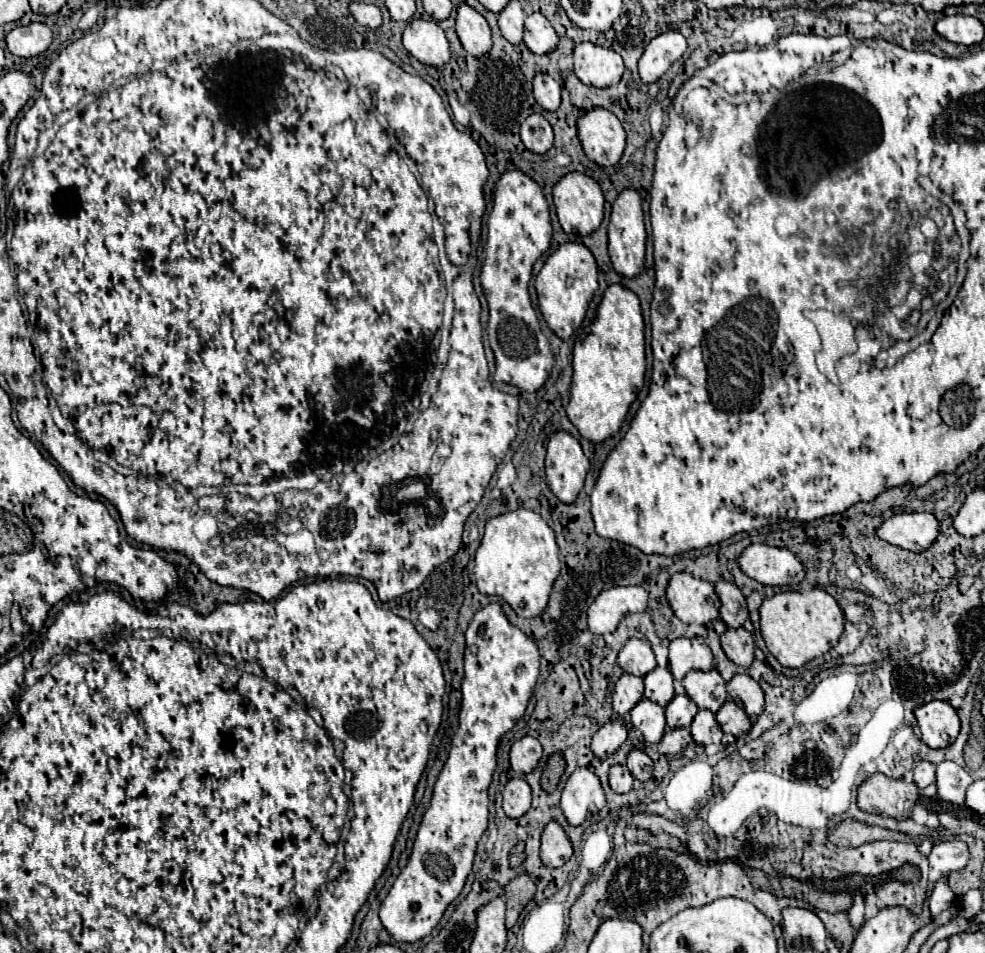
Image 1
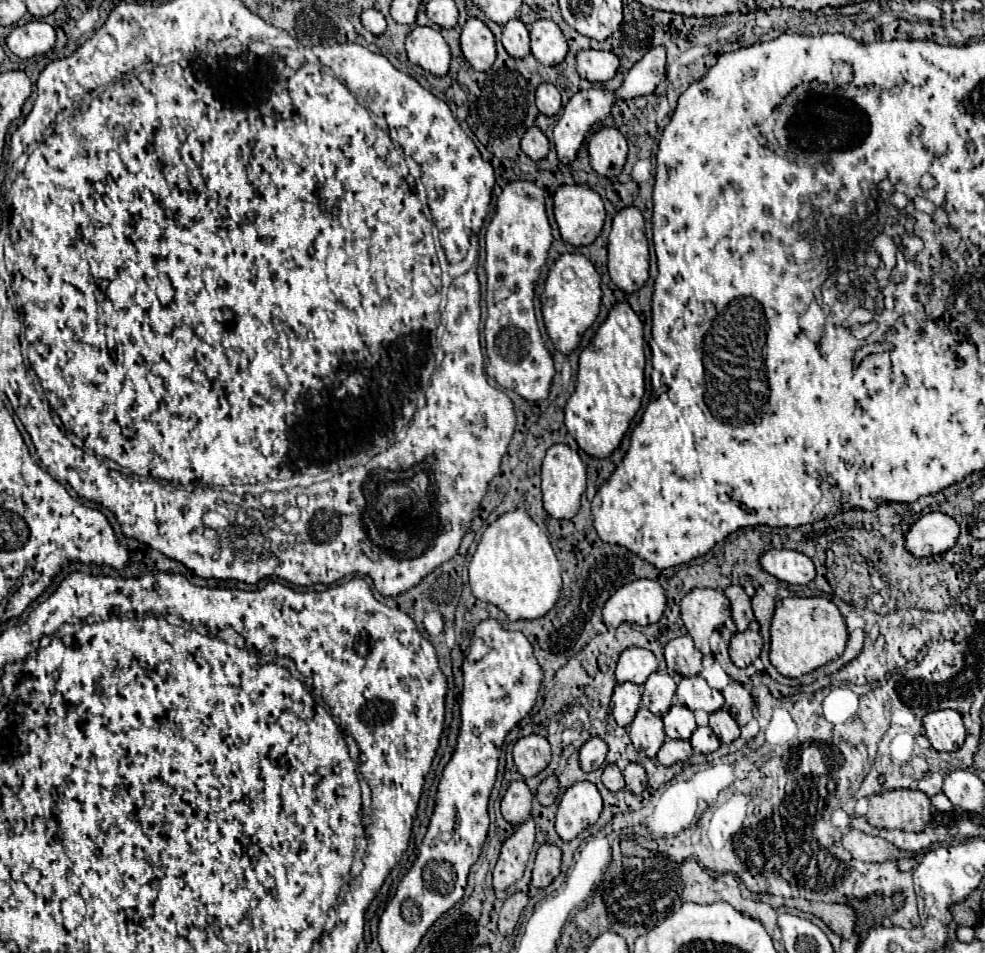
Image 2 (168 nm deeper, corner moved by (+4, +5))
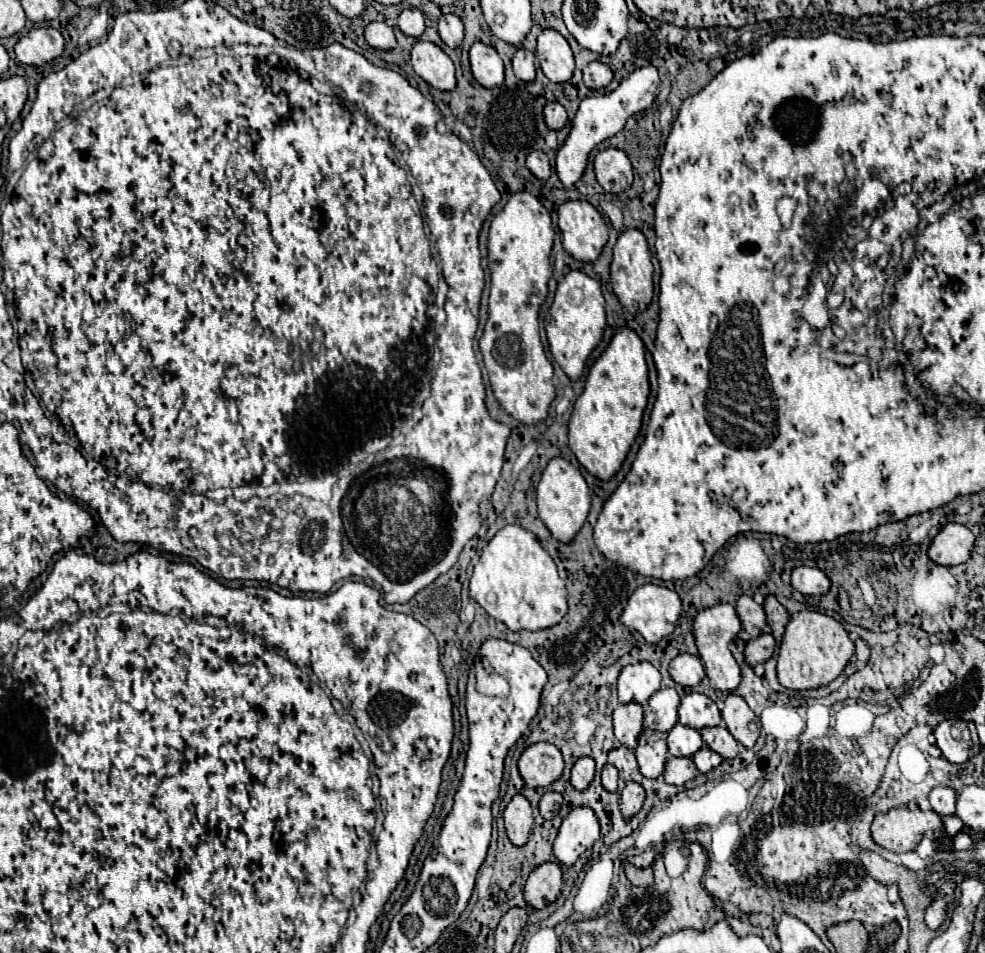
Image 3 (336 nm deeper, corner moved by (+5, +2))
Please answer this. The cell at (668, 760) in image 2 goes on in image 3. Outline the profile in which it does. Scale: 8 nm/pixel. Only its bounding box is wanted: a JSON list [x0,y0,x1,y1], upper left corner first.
[665,757,697,785]

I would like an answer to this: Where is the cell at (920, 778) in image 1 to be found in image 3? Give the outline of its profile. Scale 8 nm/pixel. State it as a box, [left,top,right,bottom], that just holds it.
[929,787,957,817]

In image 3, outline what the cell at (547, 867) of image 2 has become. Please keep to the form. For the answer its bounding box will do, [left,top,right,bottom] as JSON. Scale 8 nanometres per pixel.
[525,863,561,909]

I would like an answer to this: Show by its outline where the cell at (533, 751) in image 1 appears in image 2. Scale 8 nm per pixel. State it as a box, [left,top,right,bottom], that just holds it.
[512,734,550,778]

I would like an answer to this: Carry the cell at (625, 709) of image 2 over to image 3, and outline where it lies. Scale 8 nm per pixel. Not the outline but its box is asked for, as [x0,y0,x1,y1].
[613,703,643,751]

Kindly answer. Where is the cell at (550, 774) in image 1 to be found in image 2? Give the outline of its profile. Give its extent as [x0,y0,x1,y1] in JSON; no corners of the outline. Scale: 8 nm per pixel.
[536,776,560,806]

